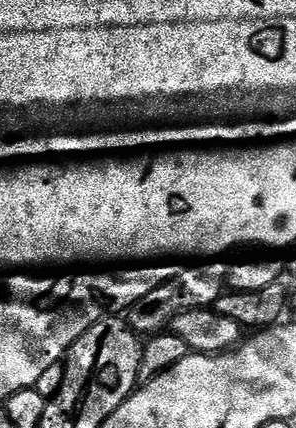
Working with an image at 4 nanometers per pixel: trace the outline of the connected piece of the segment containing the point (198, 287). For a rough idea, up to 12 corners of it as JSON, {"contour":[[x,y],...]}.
{"contour":[[214,257],[178,270],[127,312],[142,337],[177,312],[212,308],[226,294],[229,263]]}

